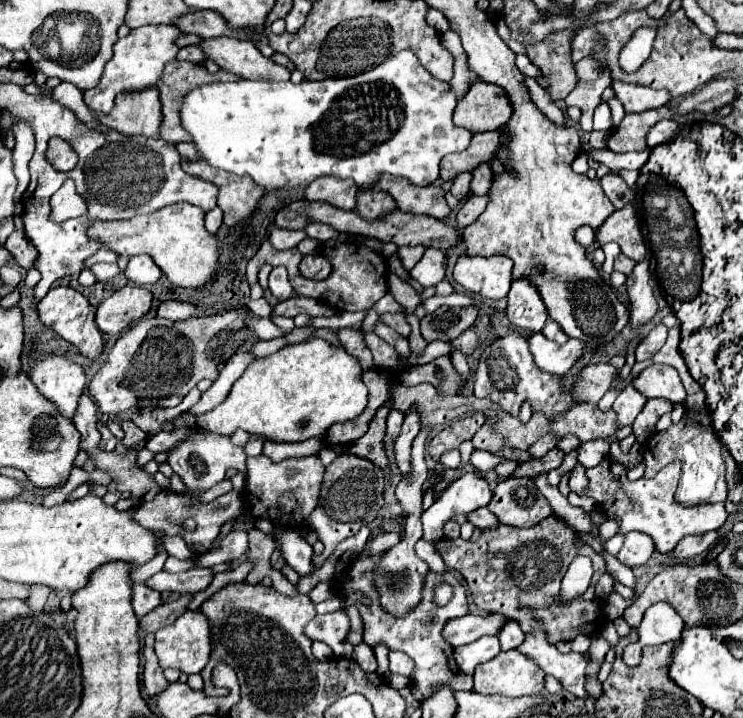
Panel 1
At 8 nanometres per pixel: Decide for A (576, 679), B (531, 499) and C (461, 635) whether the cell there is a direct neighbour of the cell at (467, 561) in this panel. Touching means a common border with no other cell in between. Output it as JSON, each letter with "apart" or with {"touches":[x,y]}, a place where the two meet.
{"A":{"touches":[543,628]},"B":{"touches":[525,527]},"C":{"touches":[497,613]}}

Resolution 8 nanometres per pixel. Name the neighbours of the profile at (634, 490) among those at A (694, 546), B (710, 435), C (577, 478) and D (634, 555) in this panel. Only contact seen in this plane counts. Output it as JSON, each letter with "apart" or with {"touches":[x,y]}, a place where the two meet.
{"A":{"touches":[692,535]},"B":{"touches":[677,485]},"C":{"touches":[588,483]},"D":{"touches":[645,534]}}

